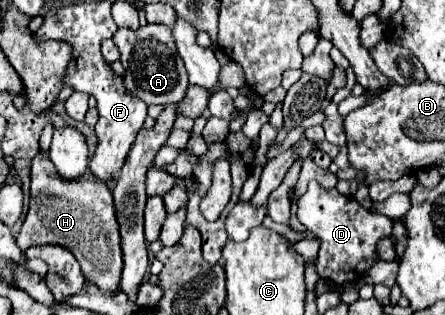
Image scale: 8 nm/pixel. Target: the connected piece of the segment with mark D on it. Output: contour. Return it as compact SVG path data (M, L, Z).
M311 180L309 190L299 198L299 220L309 232L321 238L317 272L333 284L353 282L367 274L367 270L377 262L377 242L387 236L387 216L365 210L357 200L345 198L337 188L321 188L315 180Z

